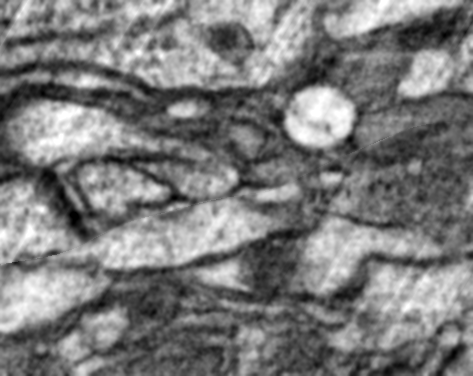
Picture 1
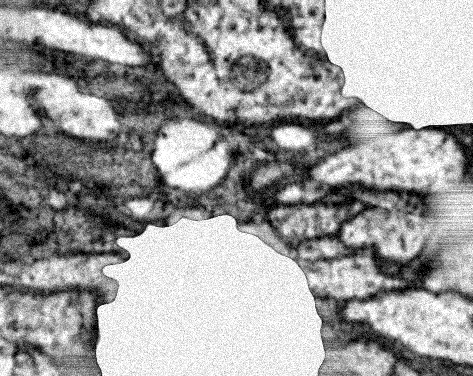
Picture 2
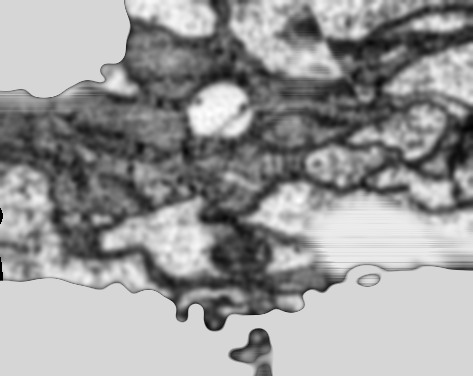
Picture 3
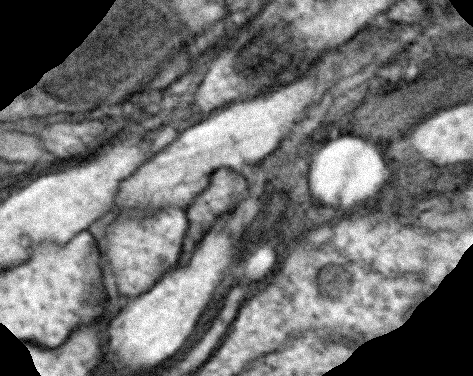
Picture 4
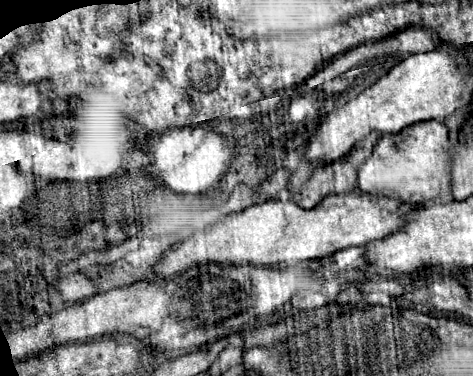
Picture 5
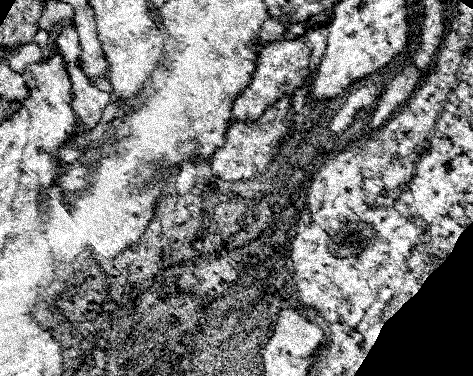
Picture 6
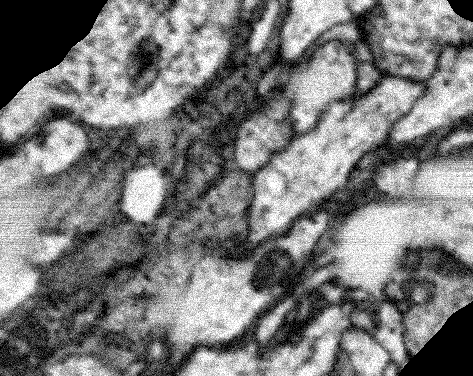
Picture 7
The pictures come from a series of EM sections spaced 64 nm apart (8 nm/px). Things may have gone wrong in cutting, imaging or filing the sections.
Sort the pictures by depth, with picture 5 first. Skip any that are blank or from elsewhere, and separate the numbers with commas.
5, 4, 2, 1, 3, 7, 6

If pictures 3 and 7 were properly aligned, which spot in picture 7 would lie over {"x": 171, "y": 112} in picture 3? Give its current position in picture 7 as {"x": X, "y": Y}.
{"x": 112, "y": 230}

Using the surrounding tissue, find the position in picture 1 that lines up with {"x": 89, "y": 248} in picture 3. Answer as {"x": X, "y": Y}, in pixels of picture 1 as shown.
{"x": 417, "y": 256}

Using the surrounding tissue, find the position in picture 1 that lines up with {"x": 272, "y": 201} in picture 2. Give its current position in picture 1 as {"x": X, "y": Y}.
{"x": 238, "y": 162}

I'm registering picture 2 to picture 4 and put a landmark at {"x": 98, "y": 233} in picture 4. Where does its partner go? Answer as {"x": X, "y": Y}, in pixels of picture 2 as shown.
{"x": 416, "y": 276}

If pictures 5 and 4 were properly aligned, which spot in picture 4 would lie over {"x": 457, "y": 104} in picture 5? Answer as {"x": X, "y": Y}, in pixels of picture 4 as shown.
{"x": 119, "y": 319}

